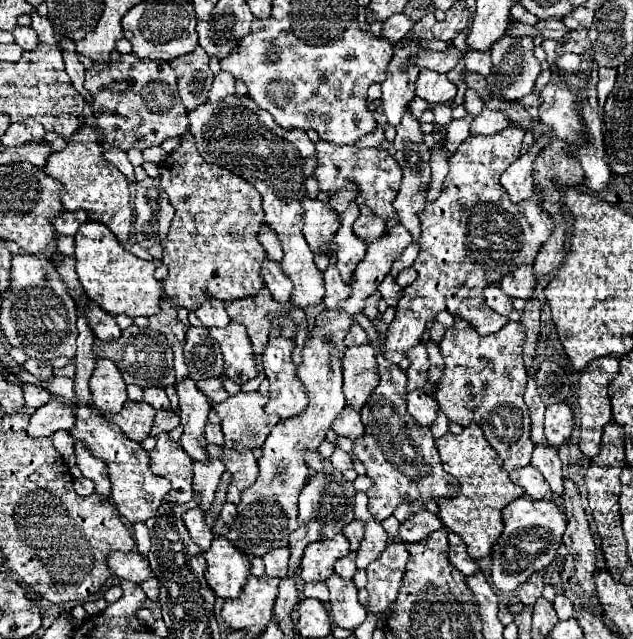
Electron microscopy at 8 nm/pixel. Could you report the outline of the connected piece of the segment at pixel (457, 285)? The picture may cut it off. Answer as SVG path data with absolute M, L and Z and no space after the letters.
M508 126L492 136L470 136L450 156L448 160L450 172L444 178L442 194L434 202L426 202L424 210L418 214L420 224L422 224L420 254L416 262L412 264L418 272L418 278L402 290L402 298L396 306L396 318L388 326L388 332L386 332L386 340L384 340L386 350L410 350L412 346L420 344L426 324L432 322L436 314L442 310L448 310L452 316L460 316L472 328L476 328L478 334L482 336L498 332L508 322L508 318L492 312L486 306L484 288L488 284L500 282L504 276L508 276L518 266L534 264L536 254L540 252L540 246L544 244L544 240L548 240L554 228L552 216L542 208L544 194L540 192L540 188L536 188L528 200L514 204L508 192L498 182L502 170L506 170L516 160L522 138L524 138L524 130L516 126Z

